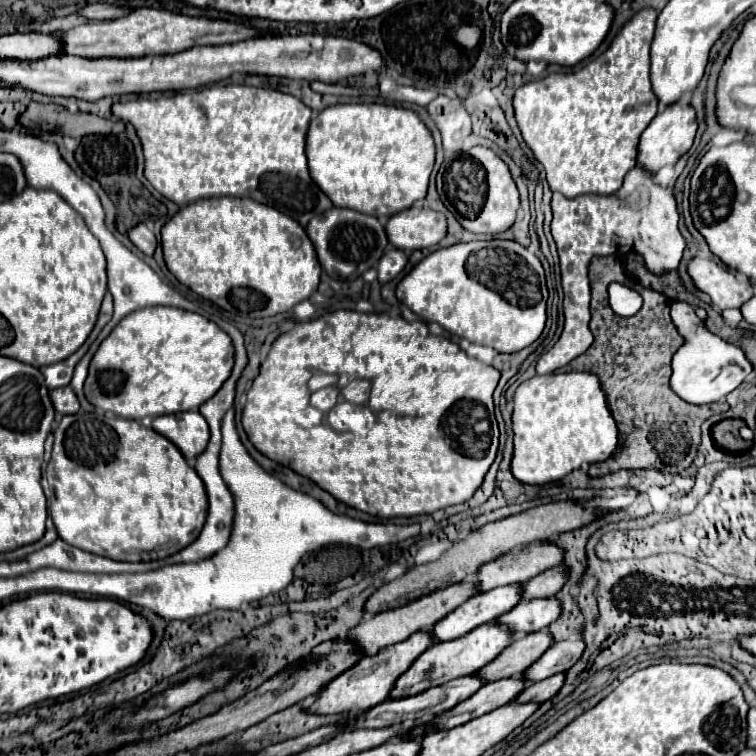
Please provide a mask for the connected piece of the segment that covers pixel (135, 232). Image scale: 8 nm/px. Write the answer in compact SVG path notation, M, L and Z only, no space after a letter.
M145 224L133 226L127 234L129 234L129 240L131 240L143 254L153 256L155 246L157 246L157 240L155 240L155 234L153 234Z

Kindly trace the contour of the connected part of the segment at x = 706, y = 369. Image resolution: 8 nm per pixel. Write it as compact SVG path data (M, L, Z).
M673 300L671 302L671 320L673 320L677 332L685 340L685 344L673 354L673 360L671 360L671 370L673 370L671 390L689 404L723 402L725 396L731 390L735 390L747 378L747 374L751 374L751 370L753 370L745 352L739 346L709 332L705 322L695 314L695 308L689 302Z

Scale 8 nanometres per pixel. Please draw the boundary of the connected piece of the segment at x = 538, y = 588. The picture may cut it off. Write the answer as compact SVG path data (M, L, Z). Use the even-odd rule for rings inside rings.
M565 566L545 570L545 574L537 574L537 578L531 578L529 582L523 584L521 600L551 598L561 590L563 584L565 584Z

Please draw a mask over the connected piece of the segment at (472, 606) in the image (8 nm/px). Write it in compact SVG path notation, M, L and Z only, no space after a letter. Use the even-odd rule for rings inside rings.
M521 584L501 586L491 592L469 598L469 602L463 602L461 606L457 606L457 610L441 618L429 630L429 634L435 642L449 642L465 636L467 632L485 622L493 622L497 616L509 612L513 606L519 604L517 588L521 588Z

